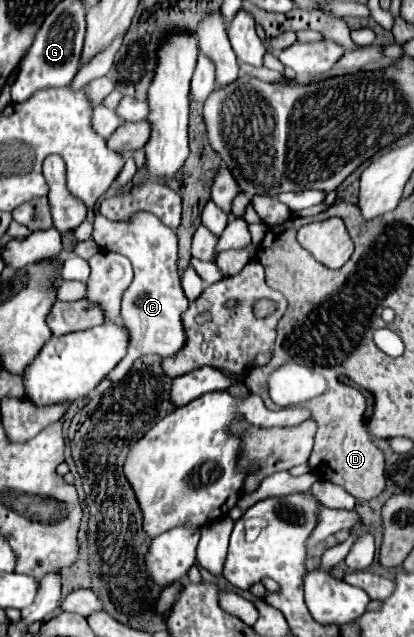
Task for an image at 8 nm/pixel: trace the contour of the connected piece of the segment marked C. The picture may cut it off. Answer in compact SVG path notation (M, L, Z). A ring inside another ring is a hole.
M136 212L126 222L114 222L100 214L94 218L92 238L102 250L118 252L128 256L134 266L134 280L124 290L122 296L122 326L128 330L128 354L124 360L112 370L110 378L120 380L128 374L132 364L146 354L158 354L162 358L174 356L184 344L184 328L182 328L182 312L188 308L188 298L180 286L178 276L178 242L176 232L162 224L152 212Z

